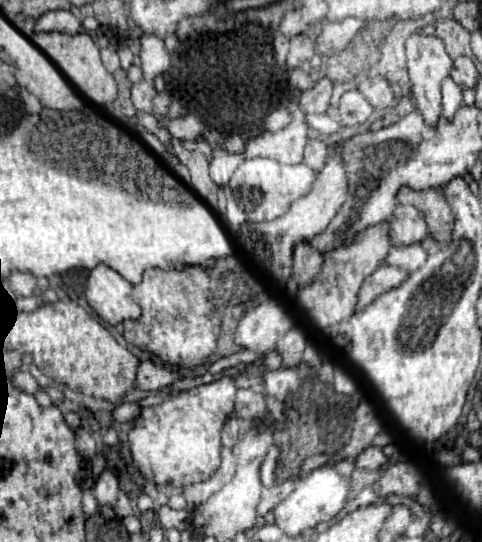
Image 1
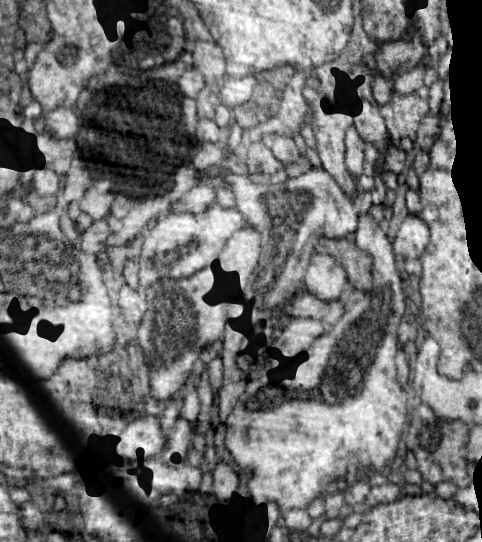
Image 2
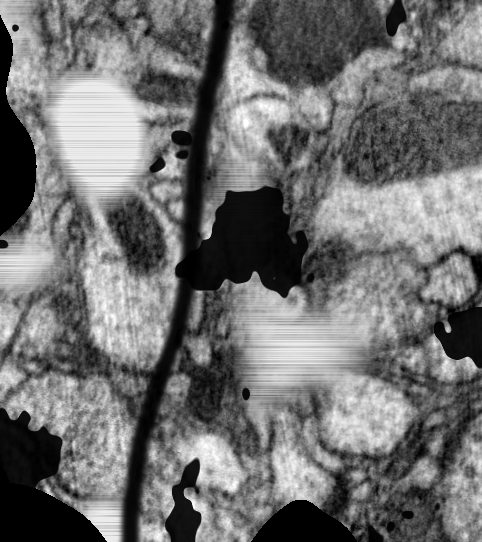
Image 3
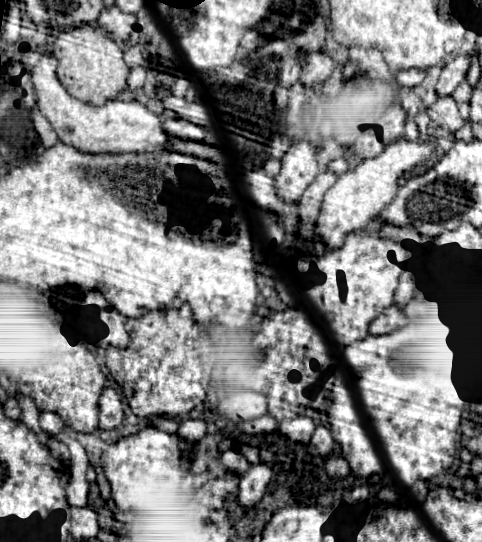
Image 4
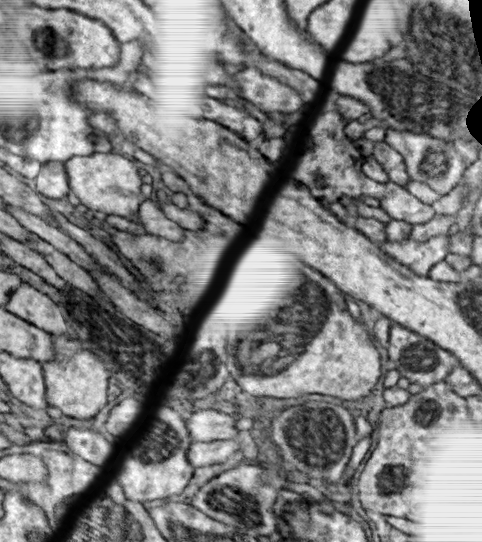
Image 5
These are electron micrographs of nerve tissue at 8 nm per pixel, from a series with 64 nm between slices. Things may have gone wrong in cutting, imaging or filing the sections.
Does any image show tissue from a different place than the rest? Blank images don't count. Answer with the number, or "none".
5

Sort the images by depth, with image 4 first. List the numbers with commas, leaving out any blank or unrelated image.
4, 3, 1, 2

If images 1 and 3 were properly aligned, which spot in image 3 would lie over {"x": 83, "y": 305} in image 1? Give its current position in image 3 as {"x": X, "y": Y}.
{"x": 481, "y": 295}

